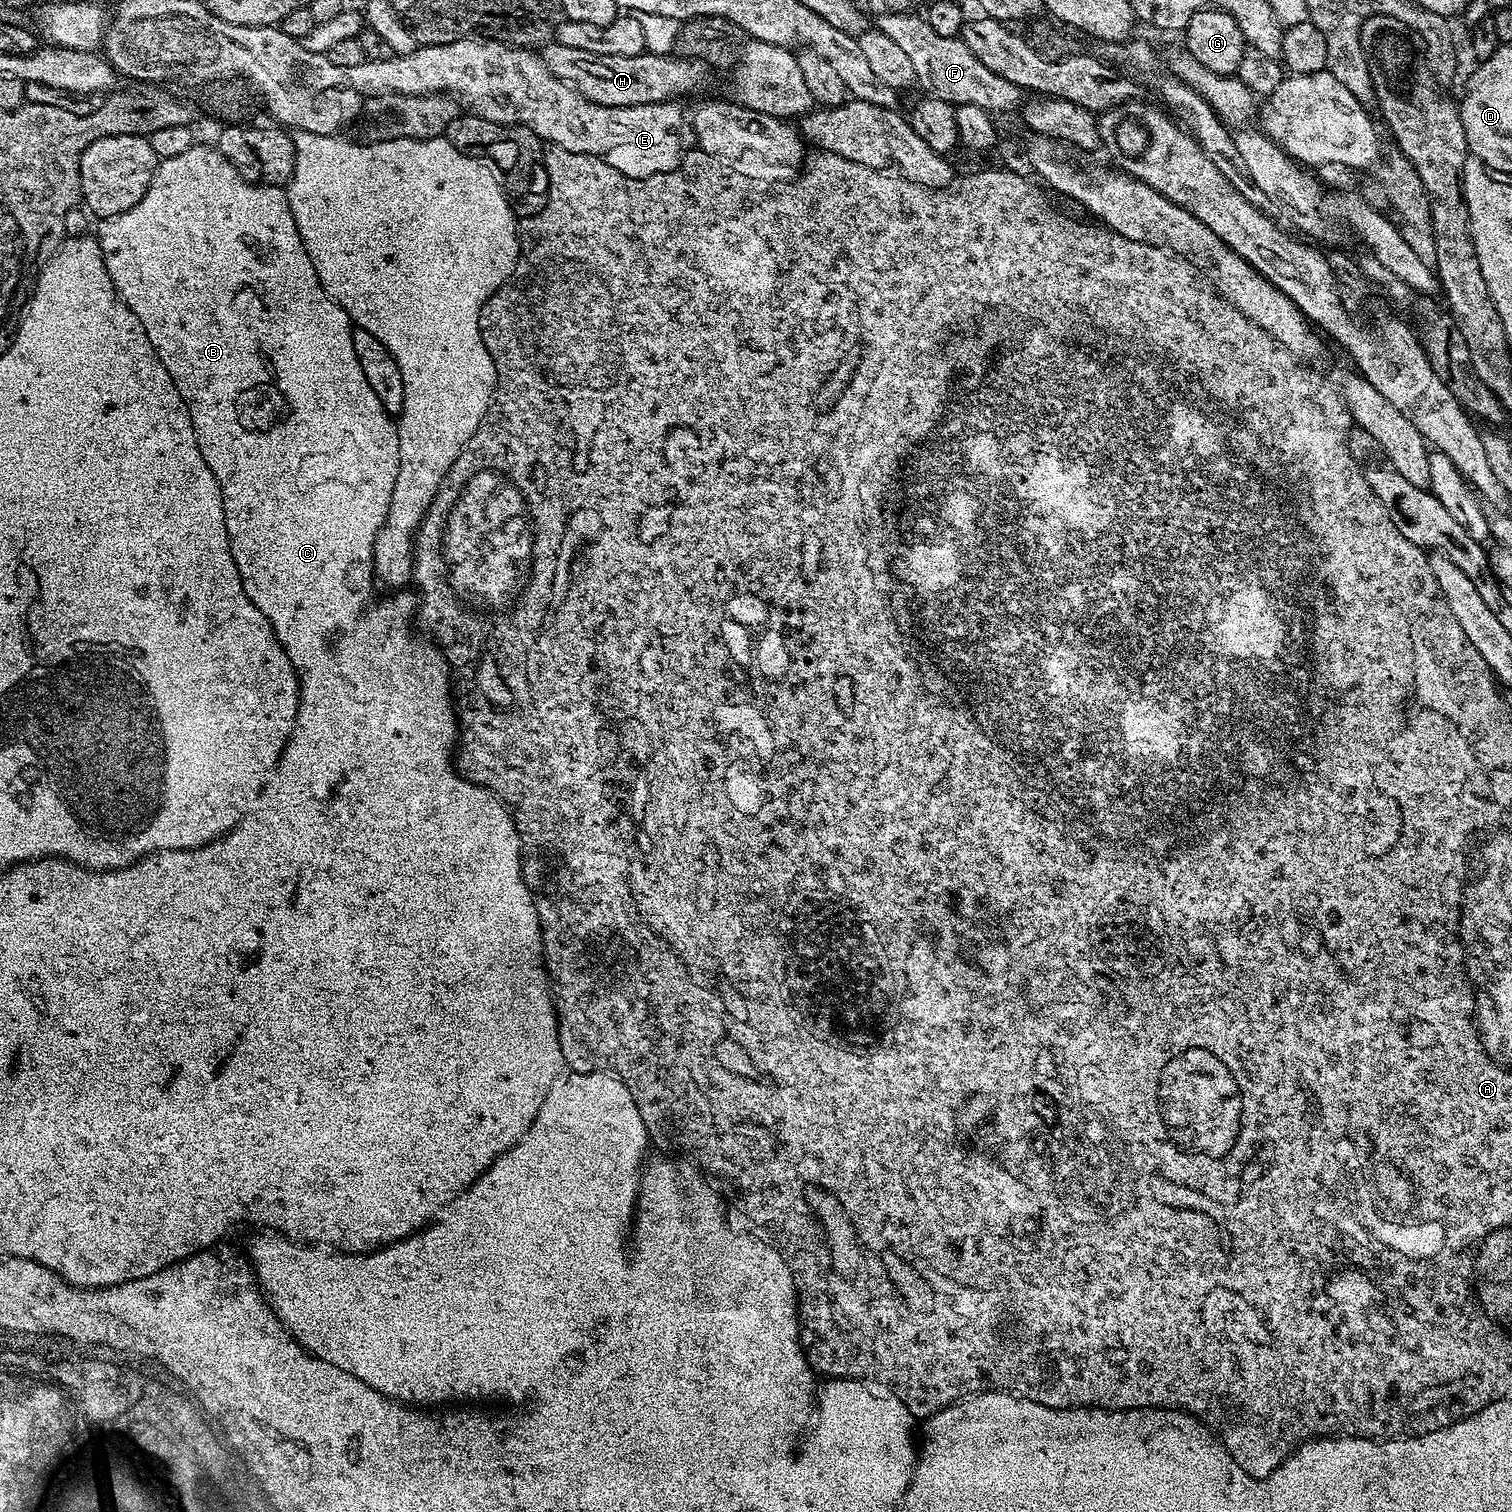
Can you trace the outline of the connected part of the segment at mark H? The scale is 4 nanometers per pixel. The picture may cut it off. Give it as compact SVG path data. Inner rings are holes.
M549 42L543 45L542 59L554 78L566 82L590 102L615 108L672 102L680 98L676 96L688 96L706 87L708 79L714 76L706 62L693 60L691 56L656 55L647 50L637 56L590 54L590 50Z

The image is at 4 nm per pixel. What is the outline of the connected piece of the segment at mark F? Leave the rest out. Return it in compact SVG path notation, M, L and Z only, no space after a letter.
M915 11L885 12L875 17L875 27L886 38L893 40L899 48L910 58L914 66L916 84L924 87L929 96L936 96L955 106L958 104L973 104L982 106L990 114L996 112L1015 113L1022 103L1022 89L994 74L990 66L980 62L971 50L964 45L963 39L955 36L937 34L930 27L930 22L923 15L915 16Z

